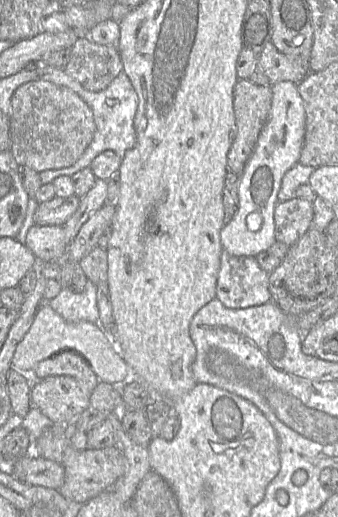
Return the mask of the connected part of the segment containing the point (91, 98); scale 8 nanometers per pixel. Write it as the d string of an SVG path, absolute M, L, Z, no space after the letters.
M41 64L35 70L22 69L21 71L35 72L38 74L38 80L46 80L67 87L77 93L91 108L96 124L96 131L92 142L76 163L70 167L40 172L39 175L43 184L51 183L61 175L72 177L76 172L90 167L93 159L103 151L112 150L122 158L135 145L137 137L134 119L138 109L139 99L130 78L124 70L101 91L90 91L84 88L77 80L69 76L63 68Z

